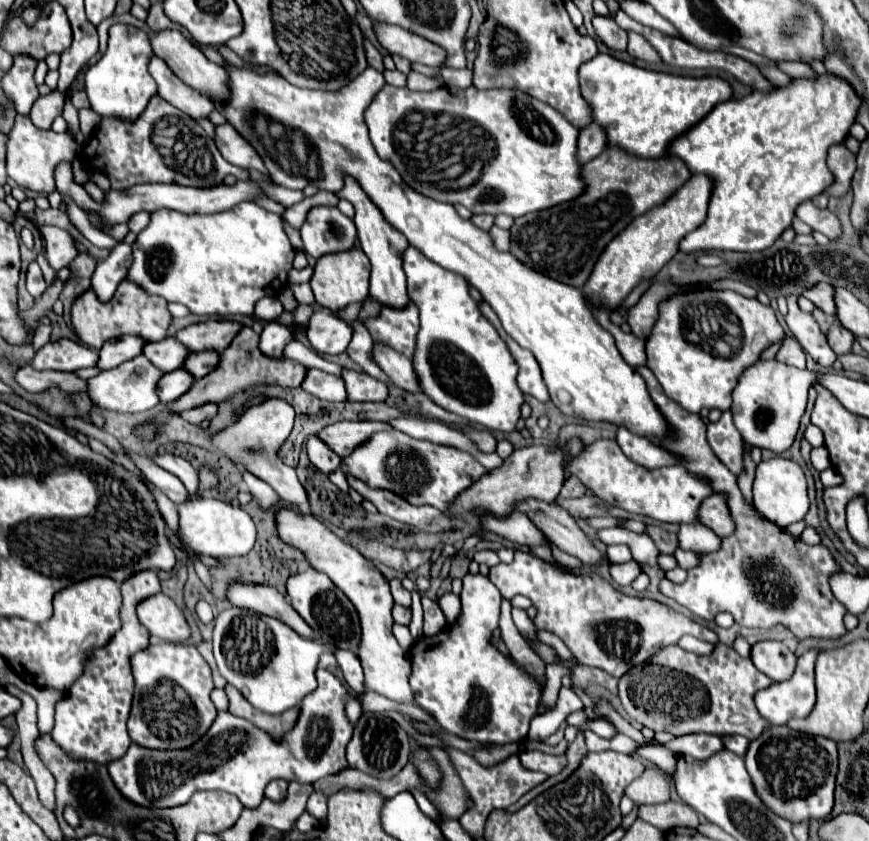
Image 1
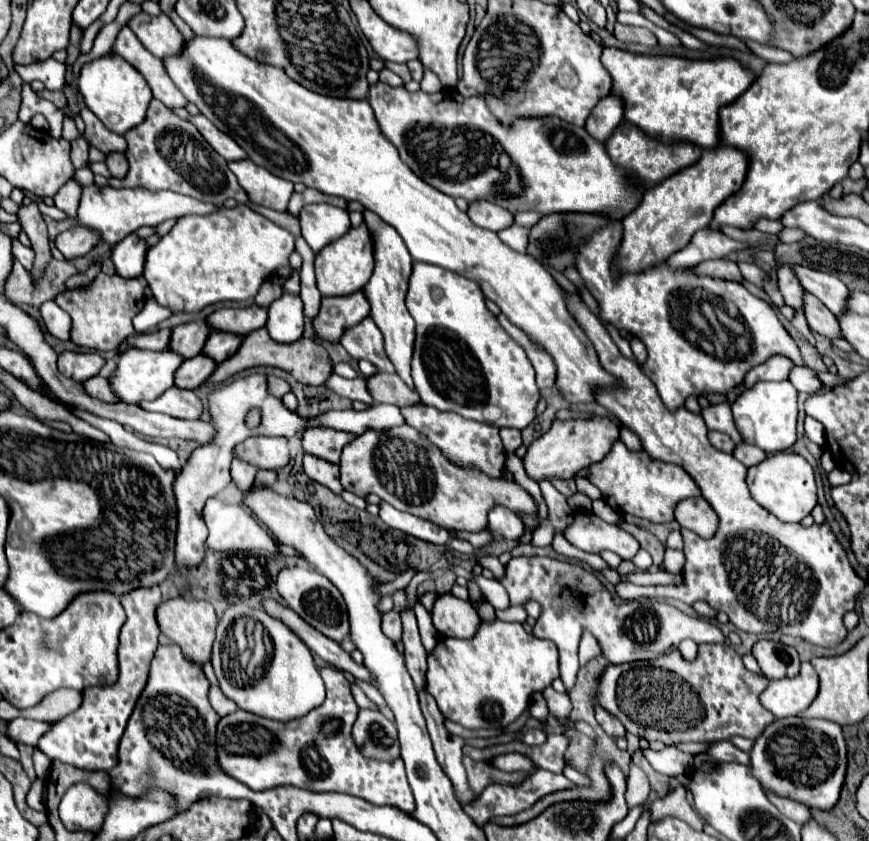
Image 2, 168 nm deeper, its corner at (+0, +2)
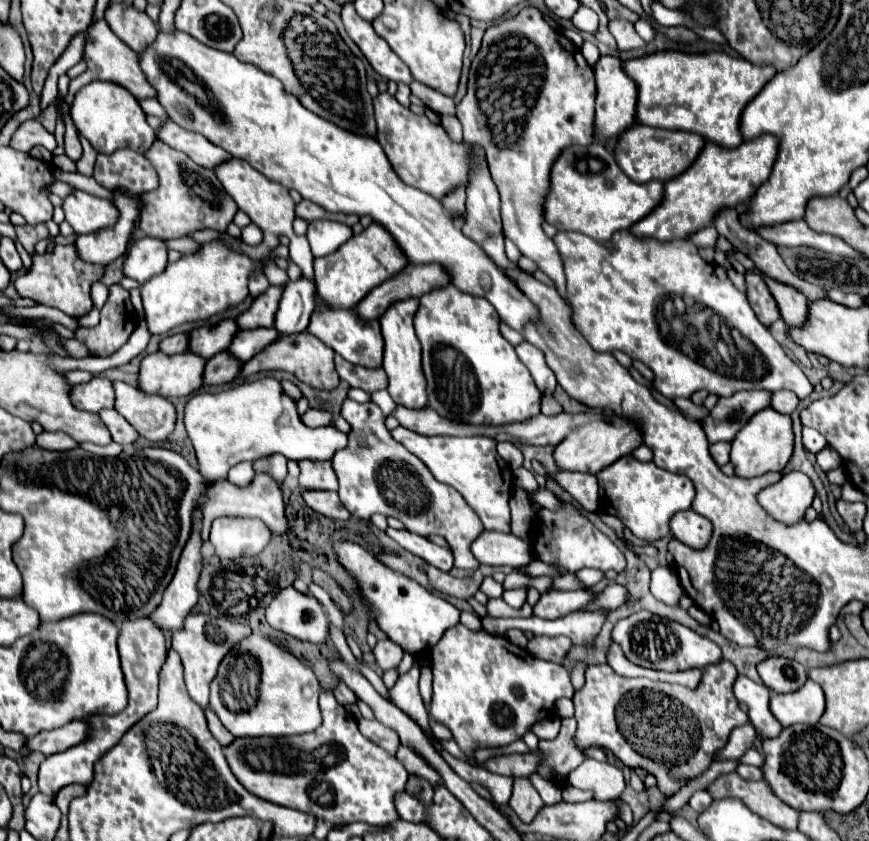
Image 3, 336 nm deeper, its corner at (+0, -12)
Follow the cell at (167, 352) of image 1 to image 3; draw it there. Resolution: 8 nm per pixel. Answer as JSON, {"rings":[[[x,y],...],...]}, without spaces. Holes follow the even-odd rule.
{"rings":[[[224,318],[216,326],[196,328],[190,332],[190,350],[198,352],[200,356],[212,358],[232,344],[236,332],[238,332],[236,318]]]}

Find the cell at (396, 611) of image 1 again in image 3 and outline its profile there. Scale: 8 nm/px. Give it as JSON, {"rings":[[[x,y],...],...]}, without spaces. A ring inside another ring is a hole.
{"rings":[[[382,638],[382,640],[378,640],[378,644],[374,648],[374,656],[376,656],[376,662],[378,662],[378,666],[382,670],[392,670],[392,668],[396,668],[400,664],[404,654],[392,640]]]}

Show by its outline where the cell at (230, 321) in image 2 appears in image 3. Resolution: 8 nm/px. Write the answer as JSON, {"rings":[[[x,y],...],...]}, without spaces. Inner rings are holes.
{"rings":[[[270,286],[264,294],[256,296],[252,306],[244,314],[238,316],[240,330],[274,326],[274,316],[276,316],[276,310],[278,310],[280,296],[282,296],[282,288],[280,286]]]}

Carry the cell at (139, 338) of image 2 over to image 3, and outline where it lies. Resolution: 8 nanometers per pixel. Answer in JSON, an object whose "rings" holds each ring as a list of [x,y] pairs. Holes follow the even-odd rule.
{"rings":[[[172,334],[168,338],[162,340],[160,344],[160,350],[166,352],[166,354],[178,354],[178,352],[186,352],[188,350],[188,340],[190,336],[188,334]]]}

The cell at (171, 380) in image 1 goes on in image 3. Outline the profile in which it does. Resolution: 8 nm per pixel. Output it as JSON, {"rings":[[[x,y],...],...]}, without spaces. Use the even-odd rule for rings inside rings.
{"rings":[[[220,352],[206,364],[206,384],[228,384],[240,374],[242,362],[230,352]]]}

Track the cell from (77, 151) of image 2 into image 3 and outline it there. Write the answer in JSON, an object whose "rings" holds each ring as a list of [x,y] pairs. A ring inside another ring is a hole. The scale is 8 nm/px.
{"rings":[[[96,20],[94,24],[90,24],[88,32],[86,32],[86,44],[84,44],[84,54],[82,54],[82,60],[86,60],[86,66],[88,70],[74,78],[70,82],[70,90],[66,94],[66,102],[70,104],[74,94],[90,84],[92,80],[102,80],[102,82],[114,82],[122,88],[126,88],[130,94],[134,94],[136,98],[154,98],[154,90],[150,88],[146,76],[142,76],[142,70],[138,66],[138,56],[132,48],[128,48],[126,44],[122,44],[122,40],[118,40],[118,36],[114,36],[114,32],[110,32],[110,28],[106,28],[106,22],[104,20]]]}

